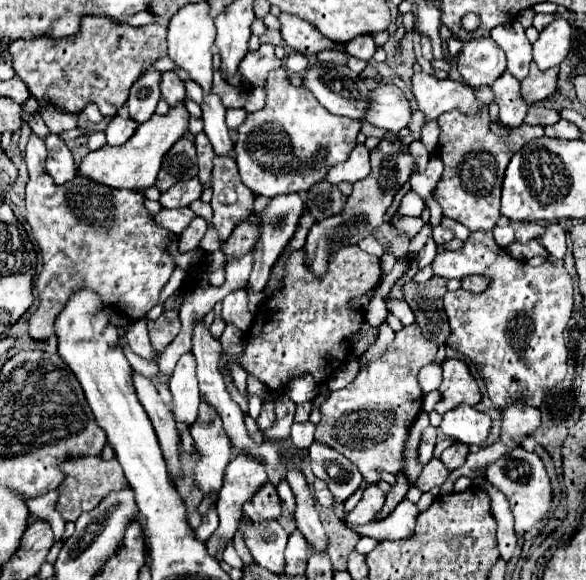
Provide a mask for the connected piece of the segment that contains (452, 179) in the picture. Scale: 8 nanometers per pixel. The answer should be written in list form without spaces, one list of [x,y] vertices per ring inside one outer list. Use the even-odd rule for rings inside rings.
[[[458,110],[444,112],[438,116],[440,122],[440,140],[438,152],[444,162],[442,182],[436,190],[436,200],[440,202],[444,216],[458,220],[470,232],[488,232],[496,226],[500,218],[500,188],[506,164],[528,140],[540,138],[544,134],[542,126],[522,124],[506,138],[494,136],[490,132],[490,116],[488,110],[480,114],[480,118],[468,118]]]

